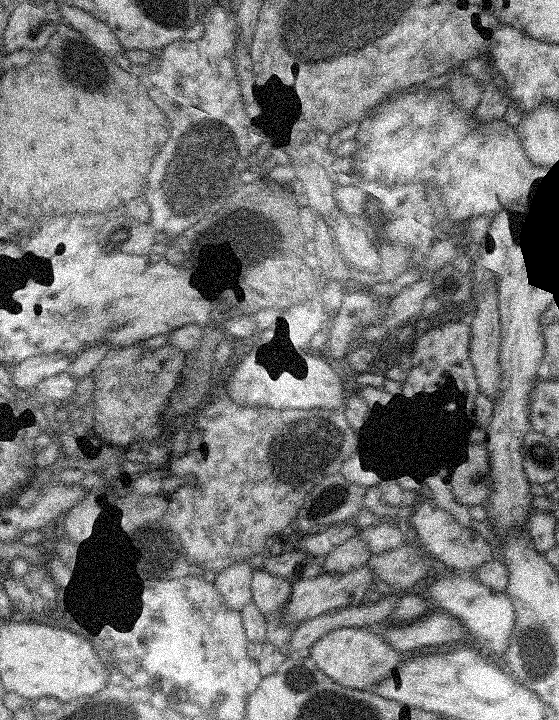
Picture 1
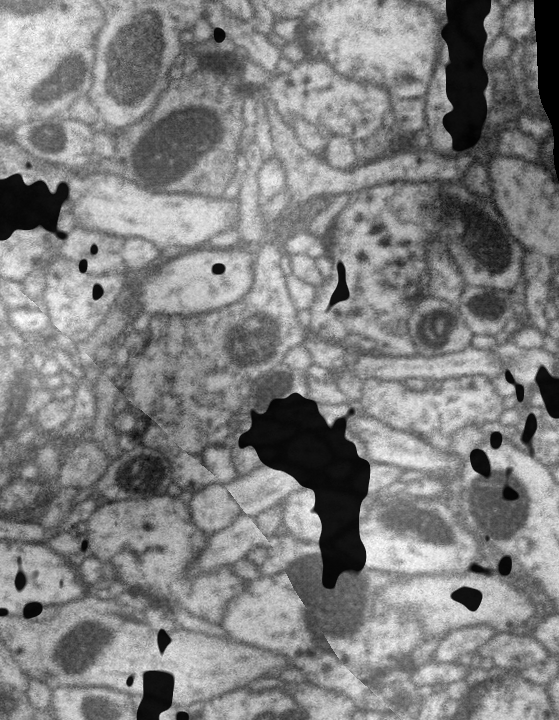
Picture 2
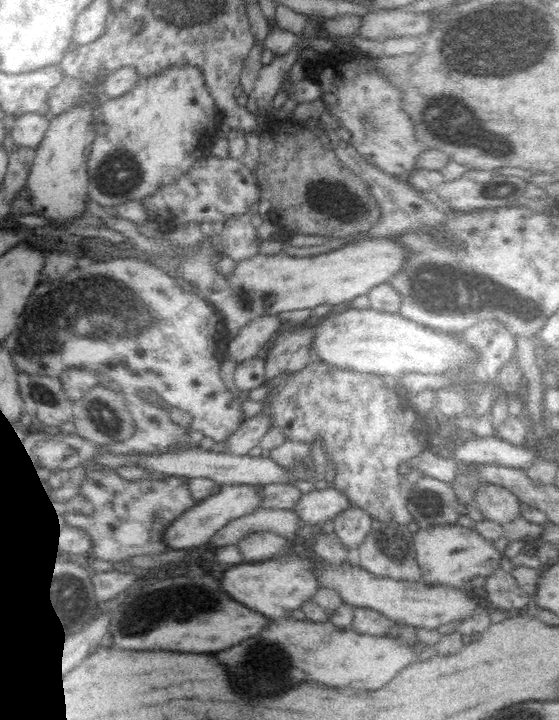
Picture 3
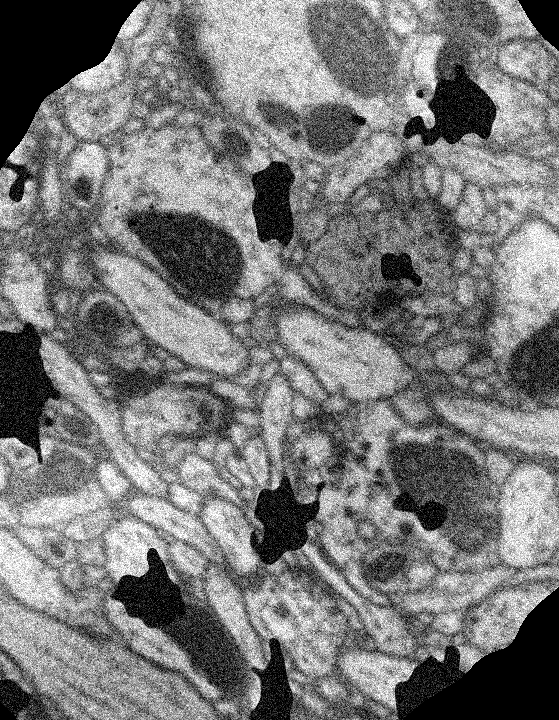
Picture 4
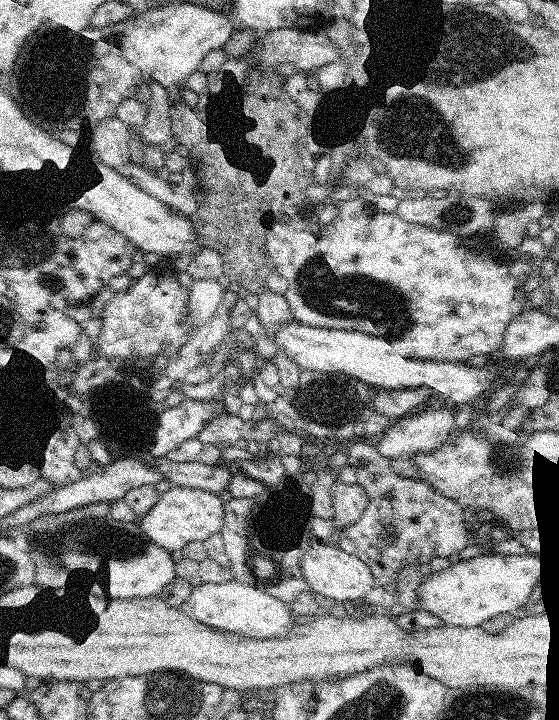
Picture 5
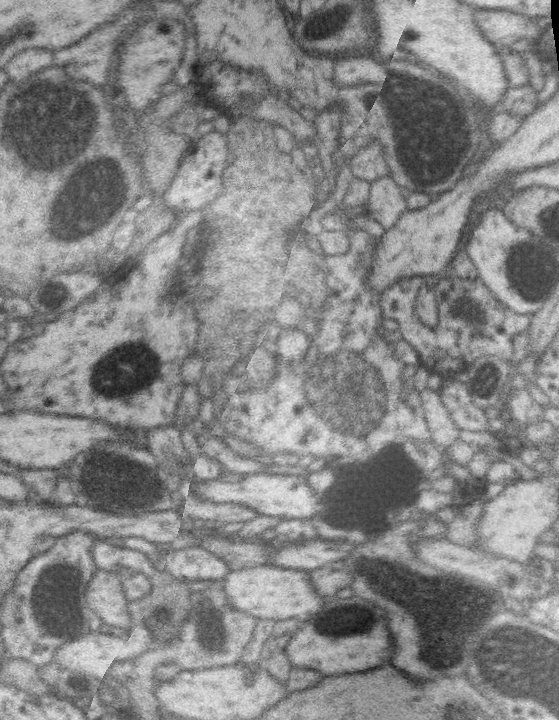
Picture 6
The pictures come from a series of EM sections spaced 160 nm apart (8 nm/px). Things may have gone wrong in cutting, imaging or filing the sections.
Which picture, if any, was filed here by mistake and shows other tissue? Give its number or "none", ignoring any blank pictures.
none

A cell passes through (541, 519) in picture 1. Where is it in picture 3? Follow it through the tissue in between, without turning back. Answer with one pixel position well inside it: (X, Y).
(130, 517)

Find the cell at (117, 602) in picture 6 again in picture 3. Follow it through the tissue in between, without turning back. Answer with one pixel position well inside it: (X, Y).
(497, 506)

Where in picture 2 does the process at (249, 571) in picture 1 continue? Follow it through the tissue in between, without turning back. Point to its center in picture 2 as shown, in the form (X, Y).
(213, 508)

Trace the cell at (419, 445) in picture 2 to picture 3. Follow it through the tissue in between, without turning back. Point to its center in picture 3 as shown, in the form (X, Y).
(196, 526)

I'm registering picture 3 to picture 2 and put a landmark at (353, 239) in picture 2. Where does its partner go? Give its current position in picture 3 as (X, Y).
(184, 334)

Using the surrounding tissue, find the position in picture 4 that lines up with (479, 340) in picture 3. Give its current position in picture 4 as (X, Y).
(141, 268)

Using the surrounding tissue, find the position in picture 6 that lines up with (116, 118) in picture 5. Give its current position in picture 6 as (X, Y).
(374, 175)

